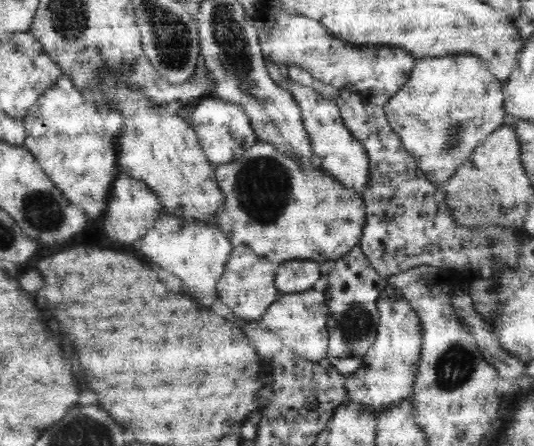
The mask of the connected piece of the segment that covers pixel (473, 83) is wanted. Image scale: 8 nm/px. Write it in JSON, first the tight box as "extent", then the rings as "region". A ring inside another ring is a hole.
{"extent":[383,54,508,190],"region":[[[473,54],[417,59],[407,83],[387,101],[383,110],[404,147],[415,157],[429,182],[439,190],[455,174],[455,170],[471,157],[479,143],[505,123],[505,115],[508,114],[503,106],[501,83],[491,73],[490,64]]]}

